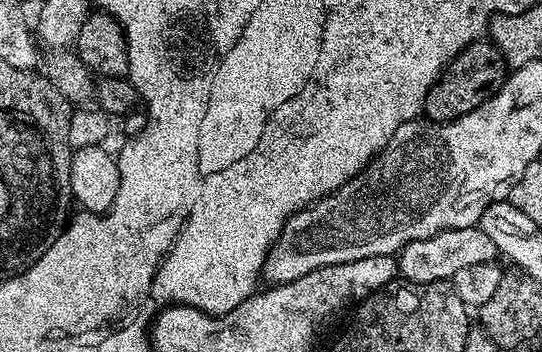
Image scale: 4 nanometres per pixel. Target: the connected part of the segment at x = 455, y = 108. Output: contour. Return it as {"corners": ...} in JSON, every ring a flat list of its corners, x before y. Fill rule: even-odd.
{"corners":[[478,40,463,48,449,61,448,66,441,71,435,84,425,97,424,117,434,124,453,122,459,116,479,108,505,82,507,67,505,57,491,40]]}

